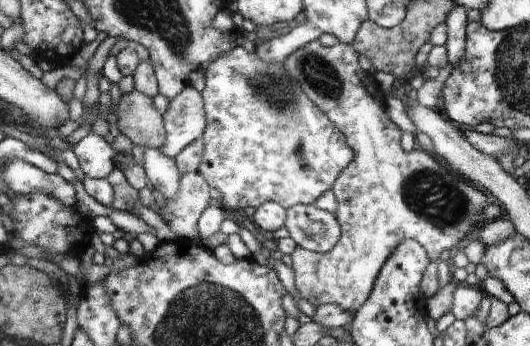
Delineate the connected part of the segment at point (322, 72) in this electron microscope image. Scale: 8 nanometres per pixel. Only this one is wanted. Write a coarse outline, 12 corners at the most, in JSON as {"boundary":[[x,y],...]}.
{"boundary":[[351,43],[283,66],[355,158],[341,238],[290,254],[301,298],[351,312],[403,240],[433,262],[487,196],[387,118]]}

